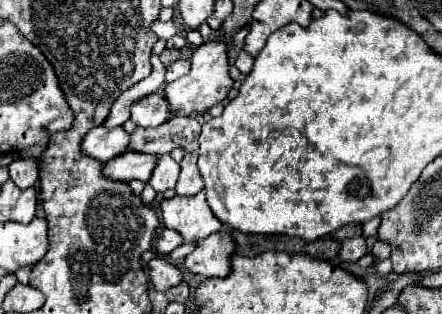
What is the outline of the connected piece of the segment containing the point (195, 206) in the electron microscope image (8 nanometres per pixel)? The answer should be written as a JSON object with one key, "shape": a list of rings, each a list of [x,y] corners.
{"shape":[[[204,192],[188,198],[174,196],[170,200],[162,200],[160,210],[164,226],[176,230],[184,238],[184,242],[204,240],[206,236],[222,230],[220,220],[206,204]]]}

